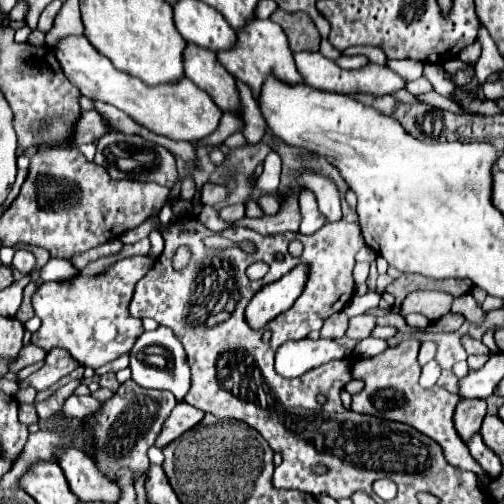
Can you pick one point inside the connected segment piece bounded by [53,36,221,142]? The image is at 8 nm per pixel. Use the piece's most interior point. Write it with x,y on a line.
181,111

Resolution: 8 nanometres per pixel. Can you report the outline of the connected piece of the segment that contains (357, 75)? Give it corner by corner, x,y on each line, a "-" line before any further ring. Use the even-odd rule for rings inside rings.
297,52
295,64
297,64
297,70
303,76
305,84
319,88
319,90
329,90
329,92
339,92
339,94
383,96
383,94
393,94
405,86
405,80
399,74
395,74
389,66
381,66
375,62
369,62
367,66
363,66
359,70
343,70
333,60
327,60
321,52

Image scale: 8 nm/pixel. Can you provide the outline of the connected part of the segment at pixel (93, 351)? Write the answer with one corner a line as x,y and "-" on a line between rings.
131,256
117,260
97,276
75,276
61,282
41,282
33,294
35,316
41,318
41,328
31,336
31,342
43,350
65,348
81,366
99,368
127,352
131,352
143,326
139,318
129,314
129,302
135,284
149,272
151,258

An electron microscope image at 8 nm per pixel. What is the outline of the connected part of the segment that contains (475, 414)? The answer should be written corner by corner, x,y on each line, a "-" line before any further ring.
461,400
457,404
453,422
463,442
469,440
469,436
475,436
479,432
481,422
485,418
485,410
487,410
485,400

